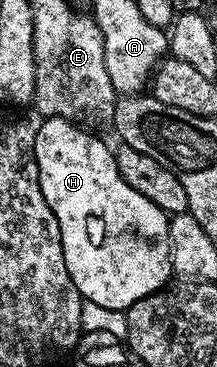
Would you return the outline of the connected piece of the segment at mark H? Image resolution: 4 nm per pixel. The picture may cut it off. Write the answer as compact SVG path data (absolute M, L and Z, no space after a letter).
M43 117L40 122L35 129L39 182L45 203L49 203L59 224L65 267L84 301L97 303L97 307L126 311L133 303L164 288L172 276L168 214L121 179L114 152L108 149L107 153L107 145L99 135L60 117Z

